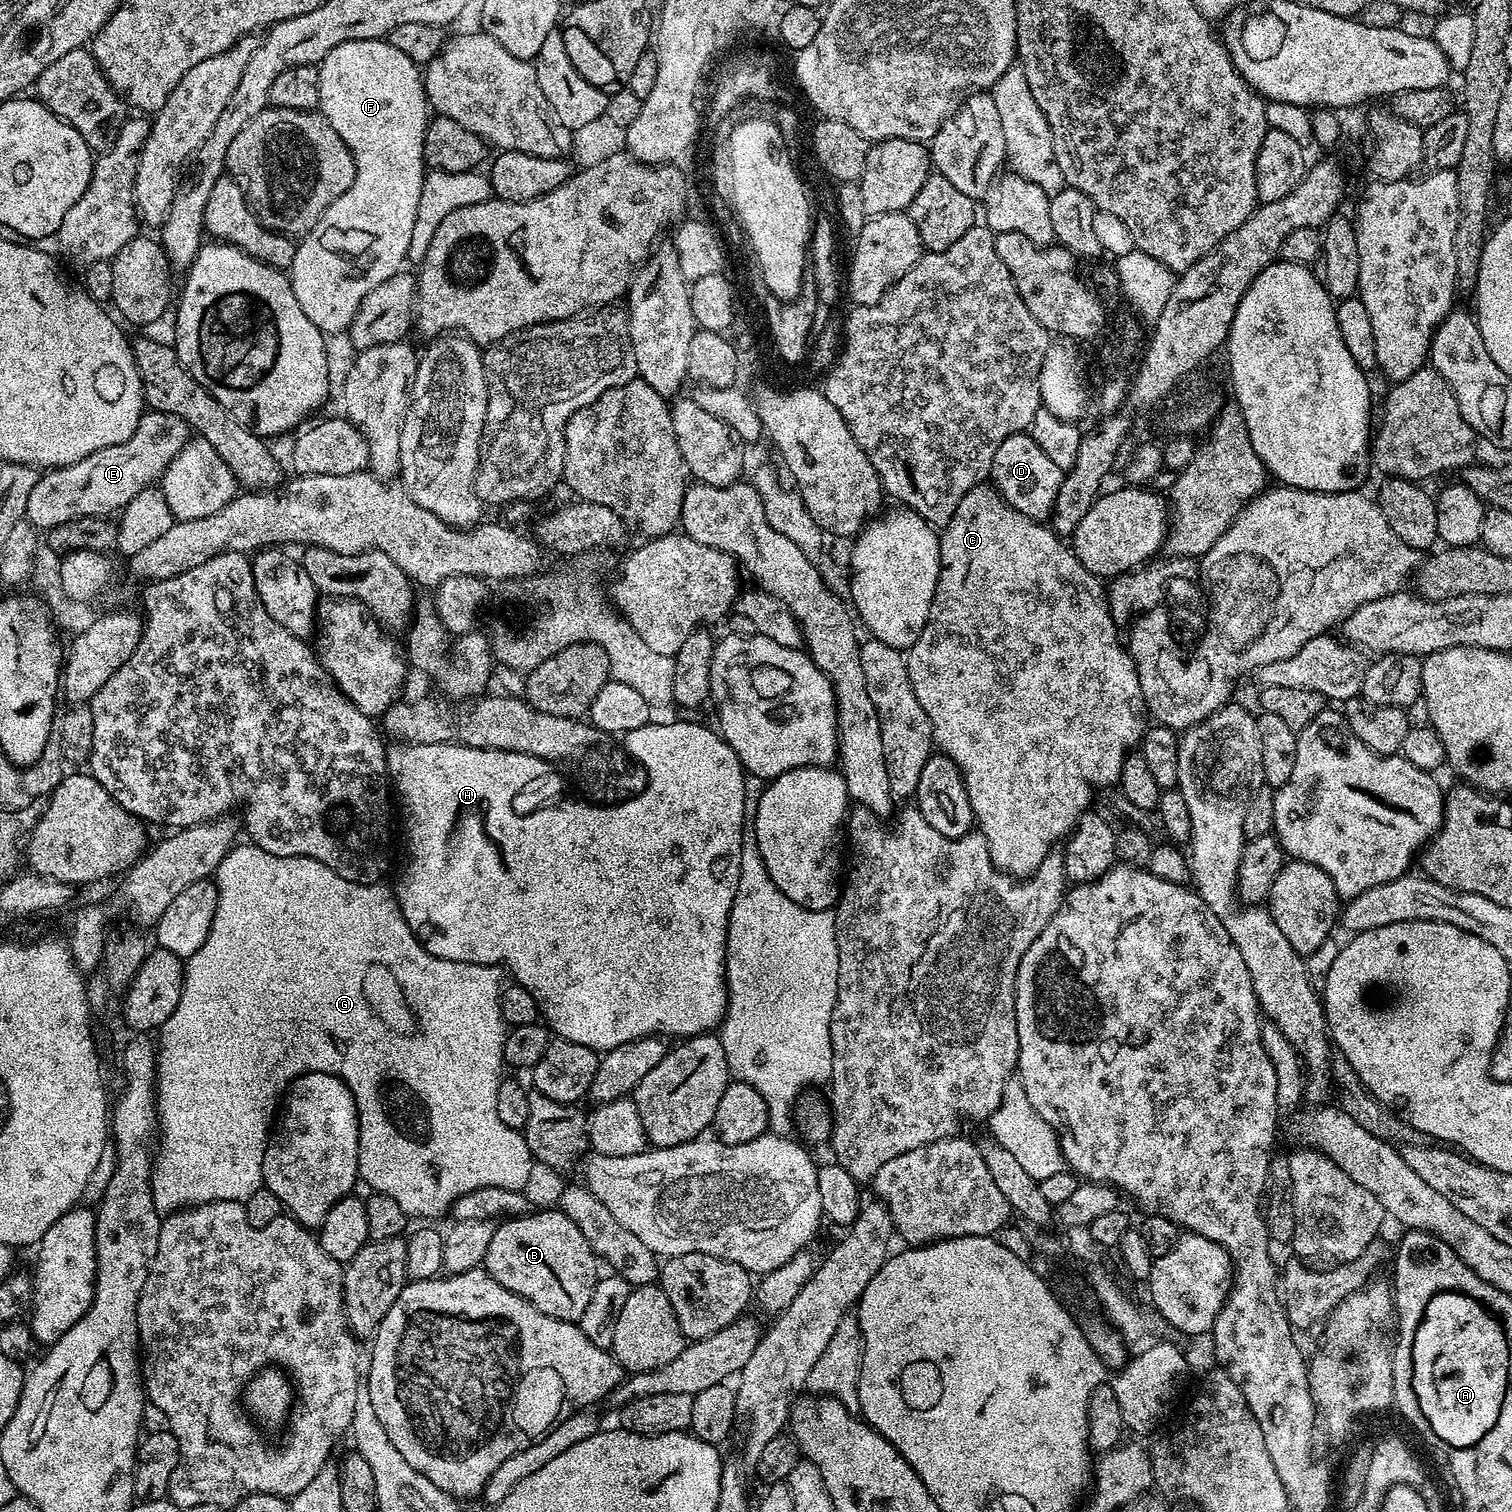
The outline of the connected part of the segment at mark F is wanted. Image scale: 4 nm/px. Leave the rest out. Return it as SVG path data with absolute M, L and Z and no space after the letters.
M387 39L351 40L345 44L339 44L334 50L330 50L330 54L324 56L318 67L320 69L319 111L328 119L330 126L334 126L334 130L338 130L342 142L346 142L346 146L352 151L356 177L350 186L350 190L346 190L346 194L342 194L342 198L335 200L322 214L322 218L316 223L316 227L296 244L296 252L292 256L290 279L294 290L294 298L298 298L298 306L302 306L306 318L310 318L310 322L314 322L314 326L318 326L321 332L331 334L331 332L343 333L356 317L356 311L362 302L362 298L366 298L366 294L370 290L374 290L374 286L386 282L386 278L390 278L395 272L401 271L405 267L408 260L408 251L410 250L410 238L414 234L414 218L418 214L418 202L422 198L422 190L426 179L424 135L428 129L430 119L430 105L428 95L424 93L421 69L410 58L406 58L406 54L402 54L402 50L394 50L394 46L390 46Z

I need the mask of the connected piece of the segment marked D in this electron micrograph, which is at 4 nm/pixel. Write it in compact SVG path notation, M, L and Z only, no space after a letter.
M1028 434L1003 440L992 458L990 481L992 480L991 487L995 495L1013 513L1032 522L1044 522L1040 520L1046 519L1047 516L1049 519L1053 515L1061 479L1062 470L1050 462L1040 444Z

